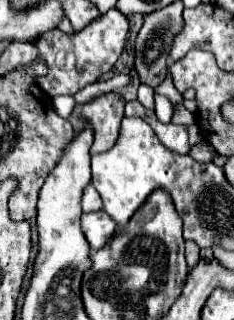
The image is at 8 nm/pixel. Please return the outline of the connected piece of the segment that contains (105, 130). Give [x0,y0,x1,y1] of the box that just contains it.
[70,92,124,154]

